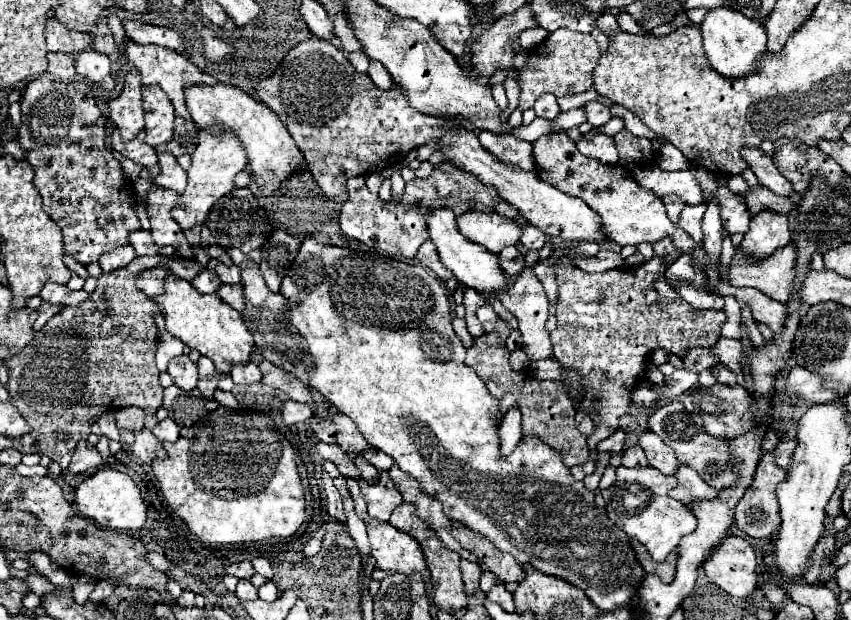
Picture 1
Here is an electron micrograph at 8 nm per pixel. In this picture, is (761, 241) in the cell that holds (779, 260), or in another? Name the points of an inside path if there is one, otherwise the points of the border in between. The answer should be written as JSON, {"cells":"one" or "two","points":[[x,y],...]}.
{"cells":"two","points":[[740,247],[754,259],[760,260],[761,258],[769,257],[774,251],[785,247],[791,242]]}

